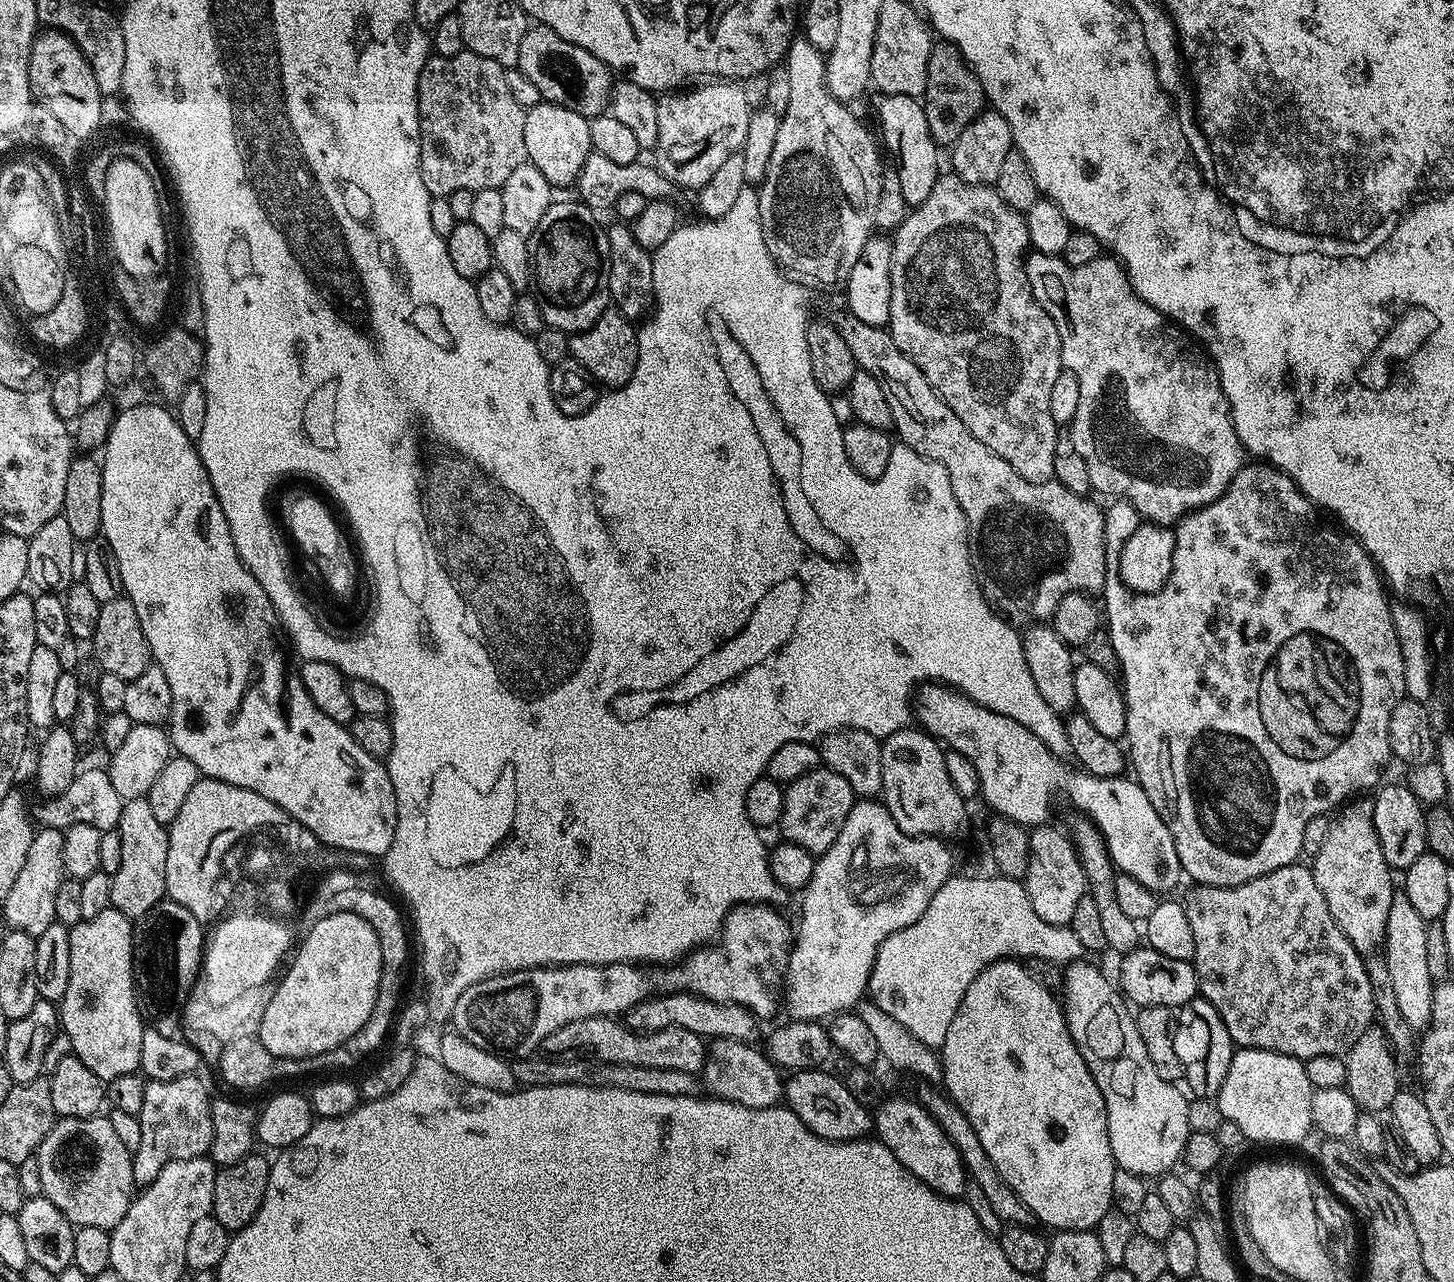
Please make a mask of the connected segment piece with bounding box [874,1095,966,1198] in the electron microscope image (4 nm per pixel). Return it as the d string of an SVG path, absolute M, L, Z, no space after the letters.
M892 1096L880 1101L874 1108L874 1136L880 1143L885 1144L902 1162L914 1178L918 1178L930 1190L939 1196L960 1198L966 1187L964 1163L950 1138L938 1126L938 1122L927 1112L924 1105L915 1099L907 1100L904 1096Z

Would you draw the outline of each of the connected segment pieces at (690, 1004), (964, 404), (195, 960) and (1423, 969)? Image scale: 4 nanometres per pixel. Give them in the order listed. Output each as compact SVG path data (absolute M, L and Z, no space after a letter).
M665 991L665 996L654 994L636 1004L626 1013L628 1027L636 1032L657 1032L670 1030L670 1026L682 1026L682 1030L690 1030L694 1034L712 1040L743 1040L756 1042L760 1036L761 1021L753 1016L747 1008L737 1004L723 1004L696 996L692 992Z
M941 174L934 182L934 190L930 190L930 198L926 202L915 205L905 216L897 228L894 229L892 242L892 265L890 266L890 318L886 325L892 333L894 342L918 370L930 382L930 386L962 418L966 430L982 442L998 458L1010 462L1022 478L1026 478L1035 484L1041 484L1053 479L1055 446L1058 437L1058 425L1054 422L1054 414L1050 414L1050 390L1054 387L1054 382L1058 382L1058 374L1062 370L1060 362L1060 335L1058 326L1054 326L1054 318L1042 310L1042 306L1034 298L1030 282L1026 278L1024 261L1026 253L1029 251L1028 242L1028 221L1019 212L1015 212L996 193L995 187L986 184L967 184L962 182L954 174Z
M167 898L156 904L145 916L135 921L132 934L132 970L135 973L136 995L140 1005L140 1016L147 1027L158 1030L158 1034L173 1035L174 1029L181 1023L184 1003L188 1001L196 978L200 975L204 950L206 947L206 928L186 906L178 906L178 902Z
M1396 890L1392 893L1392 905L1390 906L1390 914L1386 914L1386 930L1384 931L1384 943L1382 945L1382 955L1386 962L1386 970L1390 970L1389 985L1394 990L1394 1002L1398 1002L1398 1010L1402 1010L1402 1018L1406 1018L1406 1022L1410 1022L1413 1030L1423 1030L1428 1027L1430 1022L1430 1010L1432 1009L1432 990L1434 987L1434 979L1432 980L1432 968L1428 965L1428 928L1429 921L1422 918L1422 914L1418 914L1418 910L1414 910L1414 906L1410 906L1410 898L1406 898L1406 894L1402 890Z

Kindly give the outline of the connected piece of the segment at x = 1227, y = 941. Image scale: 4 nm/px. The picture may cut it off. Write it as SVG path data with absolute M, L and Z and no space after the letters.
M1307 863L1287 864L1276 868L1270 874L1262 874L1233 888L1212 888L1208 884L1197 883L1193 883L1191 887L1192 889L1182 896L1182 903L1186 910L1186 918L1190 922L1190 931L1194 934L1194 958L1191 962L1196 967L1199 995L1209 1000L1214 1010L1218 1010L1233 1045L1270 1050L1303 1061L1318 1058L1322 1054L1344 1056L1354 1046L1354 1042L1362 1038L1365 1030L1373 1027L1376 1016L1376 993L1368 977L1368 971L1364 968L1364 959L1358 954L1358 950L1354 950L1350 938L1346 938L1338 922L1334 922L1334 914L1330 914L1330 906L1326 906L1326 898L1322 890L1318 890L1318 882L1314 882L1314 874Z

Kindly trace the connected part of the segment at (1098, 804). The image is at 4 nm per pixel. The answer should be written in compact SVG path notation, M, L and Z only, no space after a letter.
M997 712L994 713L988 730L980 730L980 769L976 773L980 779L980 796L996 811L993 813L997 817L1025 826L1047 825L1050 820L1048 815L1052 812L1052 795L1061 792L1080 811L1077 813L1083 814L1096 825L1104 836L1113 865L1123 875L1138 878L1142 886L1157 894L1171 893L1168 891L1182 880L1178 850L1174 850L1174 838L1168 824L1158 814L1158 810L1154 810L1146 790L1142 790L1135 779L1128 777L1127 780L1127 775L1124 774L1098 778L1077 770L1071 763L1059 760L1042 742L1038 742L1038 738L1034 738L1034 734L1030 734L1030 730L1022 726L1022 722L1014 722L1014 718L1006 718L1006 714Z

